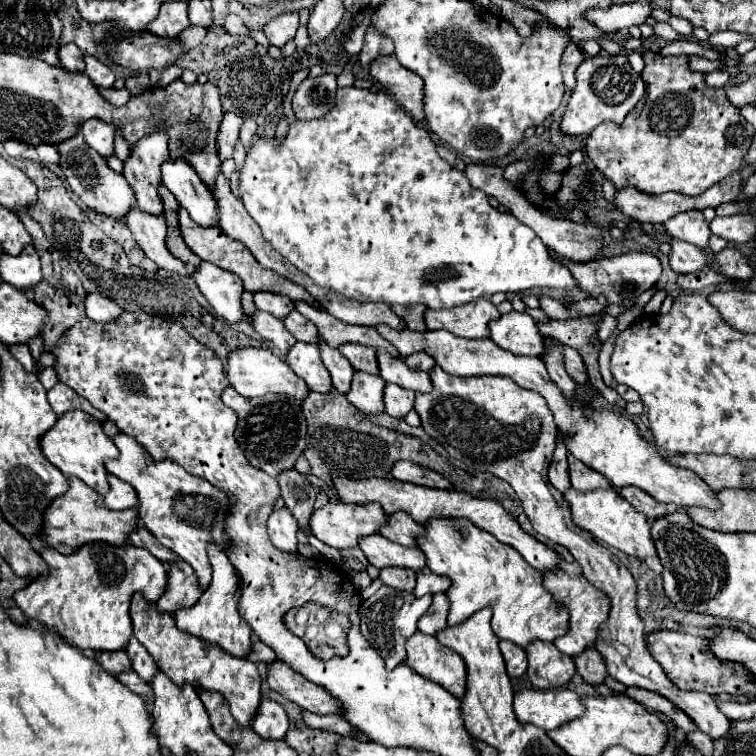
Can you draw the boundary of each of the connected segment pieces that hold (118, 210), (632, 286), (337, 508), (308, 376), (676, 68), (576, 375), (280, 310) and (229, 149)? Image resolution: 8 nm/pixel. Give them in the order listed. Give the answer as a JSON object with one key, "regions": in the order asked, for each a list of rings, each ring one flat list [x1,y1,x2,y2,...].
{"regions":[[[80,133,60,143,58,151,60,151,60,167,68,179,68,185,82,199,82,203,104,217,110,217,114,221,124,221,128,211,134,207,134,191,128,187,126,179,120,173,112,171,106,159,84,143,84,137]],[[548,248,548,252,556,261,572,271,572,275,578,279,580,287,590,297,604,295,608,307,610,305,630,307,638,299,638,295,648,291,660,279,660,273,662,273,658,257,652,255,652,253,642,253,642,251,626,253,626,255,618,255,618,257,610,257,610,259,596,259,596,261,590,261,590,263,574,263,571,259,556,253,551,248]],[[330,501,328,505,324,505,322,509,314,511,310,517,310,531,324,541,326,545,334,547,334,549,352,549,358,547,358,539,362,539,364,535,374,535,380,531,380,527,384,527,386,523,386,515,380,509,378,503,370,503,370,505,348,505,348,503,334,503]],[[296,343,290,353,286,363,292,367,292,371,302,377,310,391,318,393,328,393,332,389,332,381,328,375,328,369,324,367,320,359,320,345,318,343]],[[646,49,642,79,646,83,646,95,640,99,638,107,628,113,622,125,600,123,586,141,586,153,598,171,606,175,616,187,634,185,644,193,660,195,666,191,676,191,682,195,702,195,712,183,718,183,726,175,738,171,744,155,750,149,754,129,738,113,738,109,728,101,724,89,710,89,704,83,702,73,688,69,688,57,662,57]],[[564,345,564,365,566,365,566,371,568,375,578,381,578,383,586,383,590,377,588,377,588,371,586,371,586,365,582,361,582,357,578,355,576,349,570,349]],[[256,293,254,305,260,311,272,313,276,319,286,319,288,313,294,309,294,303,286,295,276,295,276,293]],[[226,113,222,123,220,123,220,131,218,131,218,149,220,149,220,159,226,161,234,155,236,151,236,143,240,139,240,127,242,127,244,119,232,113]]]}

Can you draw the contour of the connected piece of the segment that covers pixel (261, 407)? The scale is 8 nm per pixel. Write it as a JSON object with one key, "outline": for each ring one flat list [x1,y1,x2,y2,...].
{"outline":[[232,387,224,389,222,401,238,415,236,441,252,467,260,467,264,473,272,477,276,477,284,469,294,467,294,461,302,455,306,447,306,439,304,439,306,419,300,401,284,395,264,395,258,399,244,399]]}

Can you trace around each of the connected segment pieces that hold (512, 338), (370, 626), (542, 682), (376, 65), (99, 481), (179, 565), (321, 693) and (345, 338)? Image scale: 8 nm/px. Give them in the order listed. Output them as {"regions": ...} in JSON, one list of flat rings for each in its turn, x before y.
{"regions":[[[510,311,490,323,490,339,514,355,540,357,544,353,544,337,528,313]],[[380,587,372,597,362,601,360,611,358,611,360,633,370,643,370,647,376,649,384,657,388,671,396,669,400,663,406,661,406,641,410,635,416,633,416,629,418,629,416,623,428,611,430,605,432,605,432,595,424,595,418,599,412,593,396,591,390,587]],[[534,641,526,649,528,653,528,679,534,689,556,689,566,685,576,675,572,657,560,653,554,643]],[[378,57,370,65,370,75,386,87,386,91,408,111,416,121,424,121,424,83,392,57]],[[68,411,56,421,56,425,48,431,48,435,40,439,40,447,46,459,54,467,58,467,66,477,68,475,78,477,100,495,108,493,108,471,104,467,104,461,110,457,116,457,118,449,114,441,106,437,106,433,102,431,102,423,98,419,94,419,84,411]],[[176,561,168,567,168,589,166,595,156,601,156,607,160,613,174,615,178,609,192,607,200,595,202,589,192,567,184,561]],[[274,661,268,665,268,685,276,693,288,697,306,711,320,715,342,713,342,703,338,699,334,699,320,685,314,685,308,679,304,679,304,675,300,675,282,661]],[[296,303,296,309,306,317,310,319,322,341,334,349,338,349,340,345,344,343,354,343,354,345,364,345,364,347,374,347,374,349,380,349,384,347,392,357,400,357,396,347,392,347,392,343,388,343,374,327,362,327,362,325,348,325,348,323,342,323,340,319,332,317,330,313,326,311,320,311,320,309,314,309,312,305,308,303]]]}

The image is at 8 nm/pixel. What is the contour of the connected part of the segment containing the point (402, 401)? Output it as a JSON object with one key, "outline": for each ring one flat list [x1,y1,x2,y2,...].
{"outline":[[388,383,384,387,384,405,386,405,386,413,390,417,404,419,406,413,414,409,414,393]]}

